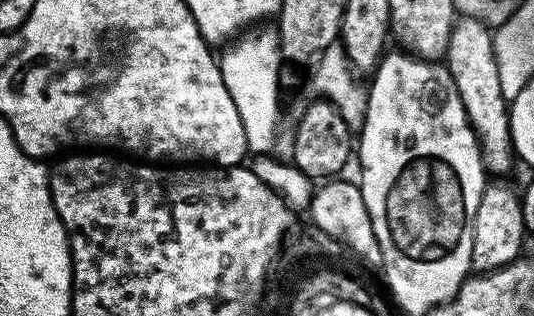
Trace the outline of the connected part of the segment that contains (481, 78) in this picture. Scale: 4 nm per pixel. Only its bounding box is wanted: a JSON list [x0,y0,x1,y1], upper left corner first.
[443,18,515,177]

